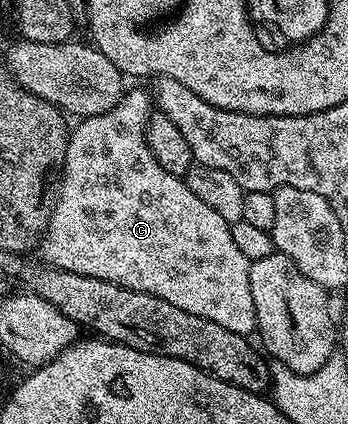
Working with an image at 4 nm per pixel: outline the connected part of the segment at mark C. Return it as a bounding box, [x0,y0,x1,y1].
[40,87,258,337]

